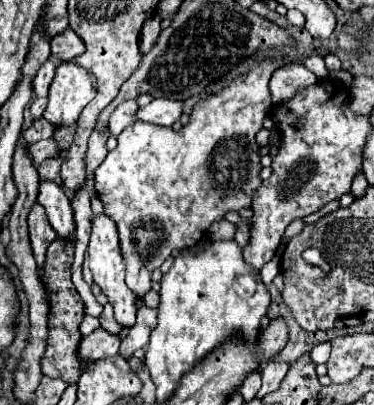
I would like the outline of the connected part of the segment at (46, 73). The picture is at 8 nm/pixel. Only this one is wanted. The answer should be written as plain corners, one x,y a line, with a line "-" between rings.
47,59
47,63
37,71
37,77
33,81
35,97
47,97
47,91
49,91
49,85
51,85
51,79
53,79
53,73
55,73
55,67
57,67
57,61

